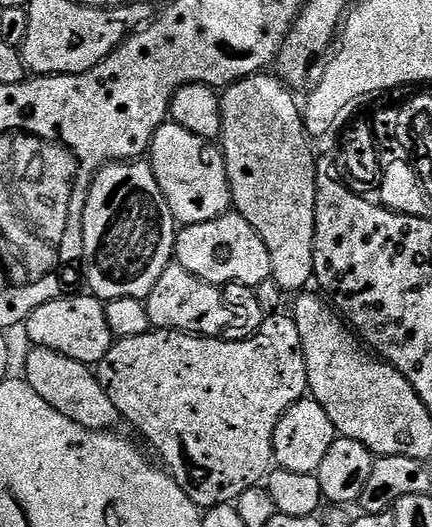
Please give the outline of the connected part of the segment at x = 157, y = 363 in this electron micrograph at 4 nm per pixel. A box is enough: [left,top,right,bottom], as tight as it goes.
[96,311,308,511]

